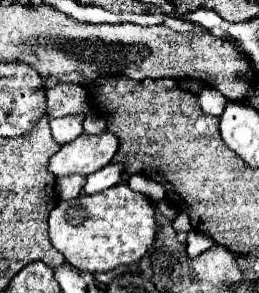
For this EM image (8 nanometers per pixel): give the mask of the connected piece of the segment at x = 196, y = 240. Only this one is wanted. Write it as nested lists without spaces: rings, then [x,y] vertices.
[[[190,231],[190,233],[186,235],[186,249],[192,247],[192,255],[194,255],[194,257],[200,255],[200,253],[204,253],[204,251],[210,249],[212,245],[214,245],[214,241],[212,241],[212,237],[206,235],[206,233]]]

